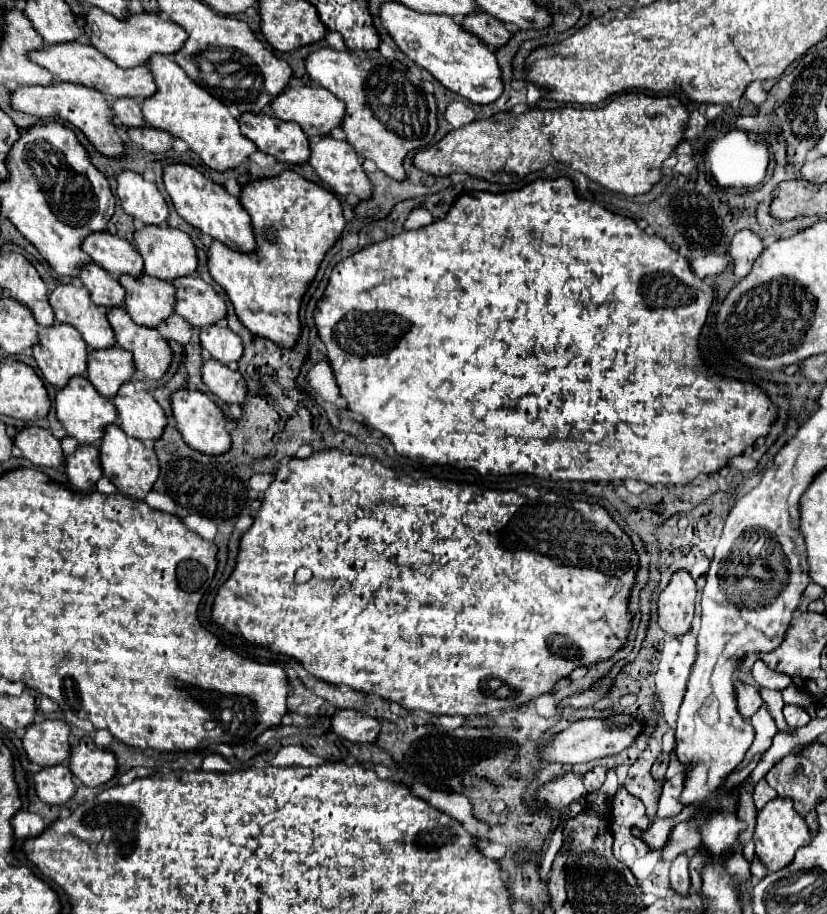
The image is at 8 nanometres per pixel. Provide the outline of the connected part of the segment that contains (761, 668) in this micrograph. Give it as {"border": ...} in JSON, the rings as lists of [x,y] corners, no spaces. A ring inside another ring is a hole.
{"border":[[[763,660],[755,662],[753,678],[755,678],[757,686],[763,686],[763,688],[769,688],[769,690],[783,690],[791,684],[791,678],[787,674],[771,670]]]}

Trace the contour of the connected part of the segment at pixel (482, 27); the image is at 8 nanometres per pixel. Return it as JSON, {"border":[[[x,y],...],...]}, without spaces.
{"border":[[[475,12],[475,14],[467,14],[467,18],[463,18],[461,26],[475,34],[477,38],[481,38],[485,44],[493,46],[493,48],[501,48],[507,44],[507,40],[511,38],[511,32],[505,28],[503,22],[495,20],[493,16],[485,14],[485,12]]]}

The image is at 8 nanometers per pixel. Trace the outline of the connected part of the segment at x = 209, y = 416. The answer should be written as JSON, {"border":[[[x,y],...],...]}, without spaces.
{"border":[[[183,386],[171,394],[171,410],[173,410],[177,430],[181,432],[183,440],[191,448],[203,454],[215,454],[215,456],[231,448],[231,438],[229,438],[229,432],[225,430],[225,414],[207,394],[199,390],[189,390]]]}

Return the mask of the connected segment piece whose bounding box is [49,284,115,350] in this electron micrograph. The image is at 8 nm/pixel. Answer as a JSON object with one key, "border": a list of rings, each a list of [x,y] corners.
{"border":[[[59,284],[49,294],[49,304],[55,310],[55,320],[75,326],[89,348],[103,350],[115,344],[113,330],[105,318],[107,308],[95,306],[83,286]]]}

